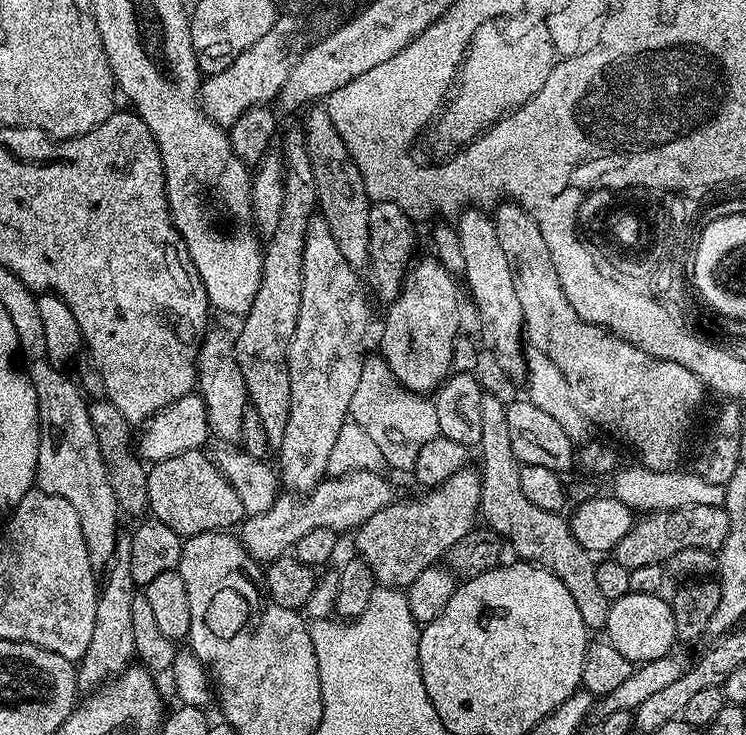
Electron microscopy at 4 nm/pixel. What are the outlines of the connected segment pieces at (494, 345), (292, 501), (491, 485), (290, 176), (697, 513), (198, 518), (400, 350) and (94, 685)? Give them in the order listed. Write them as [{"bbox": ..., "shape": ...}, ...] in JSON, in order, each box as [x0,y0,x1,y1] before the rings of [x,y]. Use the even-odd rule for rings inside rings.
[{"bbox":[454,206,526,377],"shape":[[[479,206],[465,208],[454,224],[458,242],[465,260],[463,283],[468,283],[476,316],[480,319],[478,340],[492,351],[496,364],[508,376],[523,377],[526,372],[526,333],[522,302],[518,302],[518,290],[514,290],[514,274],[510,262],[506,262],[506,250],[498,243],[496,221]]]},{"bbox":[238,472,394,562],"shape":[[[351,472],[345,476],[334,476],[321,480],[320,484],[305,496],[281,494],[272,503],[270,510],[257,516],[248,516],[239,525],[238,539],[253,561],[256,559],[271,562],[285,555],[289,550],[295,549],[298,538],[302,538],[302,534],[310,534],[310,530],[329,528],[330,531],[337,534],[348,531],[351,533],[353,530],[361,528],[371,516],[378,514],[378,510],[382,510],[392,503],[394,493],[392,493],[391,486],[382,477],[380,472]]]},{"bbox":[478,391,612,630],"shape":[[[485,391],[482,398],[482,438],[478,445],[480,464],[478,471],[482,482],[480,495],[480,511],[483,523],[497,532],[501,541],[506,542],[517,552],[519,559],[531,562],[547,572],[552,572],[570,590],[570,598],[578,606],[578,614],[582,614],[582,622],[590,630],[607,629],[612,601],[602,594],[596,578],[597,561],[593,553],[578,546],[578,538],[570,530],[567,519],[560,512],[541,510],[522,494],[521,463],[516,459],[514,446],[510,443],[510,426],[506,423],[508,404],[500,401],[492,393]]]},{"bbox":[235,131,317,450],"shape":[[[303,131],[288,132],[284,136],[284,197],[278,226],[272,233],[272,240],[263,247],[262,282],[250,310],[242,318],[244,324],[235,333],[236,361],[238,370],[242,370],[242,382],[246,382],[248,402],[258,410],[259,421],[266,432],[269,449],[278,450],[282,446],[282,434],[286,434],[286,418],[290,418],[290,374],[288,373],[288,347],[290,338],[294,338],[294,326],[298,326],[298,306],[302,304],[302,254],[306,246],[306,230],[312,217],[317,215],[316,183],[314,170],[310,170],[308,144],[304,141]]]},{"bbox":[614,506,730,570],"shape":[[[686,506],[671,508],[665,512],[650,512],[641,515],[632,529],[618,542],[614,549],[614,559],[629,570],[638,566],[664,564],[680,550],[698,547],[702,550],[719,553],[730,534],[728,509],[721,506]],[[641,519],[641,520],[640,520]]]},{"bbox":[148,450,246,538],"shape":[[[186,450],[165,460],[157,460],[148,468],[148,507],[151,515],[161,520],[182,538],[203,532],[232,530],[245,519],[246,513],[234,486],[216,467],[216,461],[207,451]]]},{"bbox":[378,258,462,394],"shape":[[[428,258],[428,260],[419,260],[420,259],[417,259],[415,263],[409,267],[408,271],[404,273],[400,293],[396,296],[395,300],[387,305],[388,313],[384,316],[384,333],[380,336],[380,348],[378,348],[378,352],[379,355],[383,356],[384,361],[390,366],[392,377],[396,379],[397,384],[400,384],[403,388],[407,388],[409,392],[432,394],[435,393],[436,389],[448,379],[452,372],[451,351],[458,343],[458,337],[462,332],[462,330],[460,330],[460,292],[456,289],[456,284],[458,284],[457,277],[453,276],[451,272],[447,272],[436,259]]]},{"bbox":[76,535,138,694],"shape":[[[117,535],[112,561],[106,565],[106,571],[103,573],[105,576],[102,576],[102,583],[98,588],[94,634],[90,637],[90,646],[86,646],[86,654],[80,659],[76,669],[76,687],[84,694],[97,691],[109,680],[119,676],[133,663],[136,654],[131,617],[134,598],[138,594],[138,585],[130,574],[131,545],[131,535]]]}]

